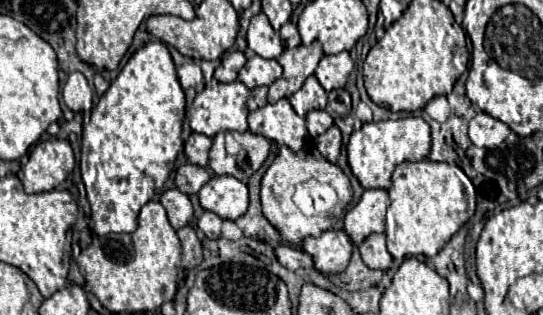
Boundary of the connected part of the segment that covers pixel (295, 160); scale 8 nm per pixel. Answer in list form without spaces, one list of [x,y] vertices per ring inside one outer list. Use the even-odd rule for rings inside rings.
[[[280,146],[276,160],[270,164],[270,168],[266,170],[264,178],[262,178],[262,212],[268,218],[268,222],[272,226],[276,226],[276,230],[280,232],[282,240],[294,242],[296,246],[300,246],[300,242],[306,236],[320,236],[324,230],[332,228],[332,218],[342,218],[348,202],[352,200],[352,186],[350,180],[346,178],[346,174],[332,162],[324,160],[322,154],[310,146],[304,148],[300,152],[292,152],[288,146]]]

